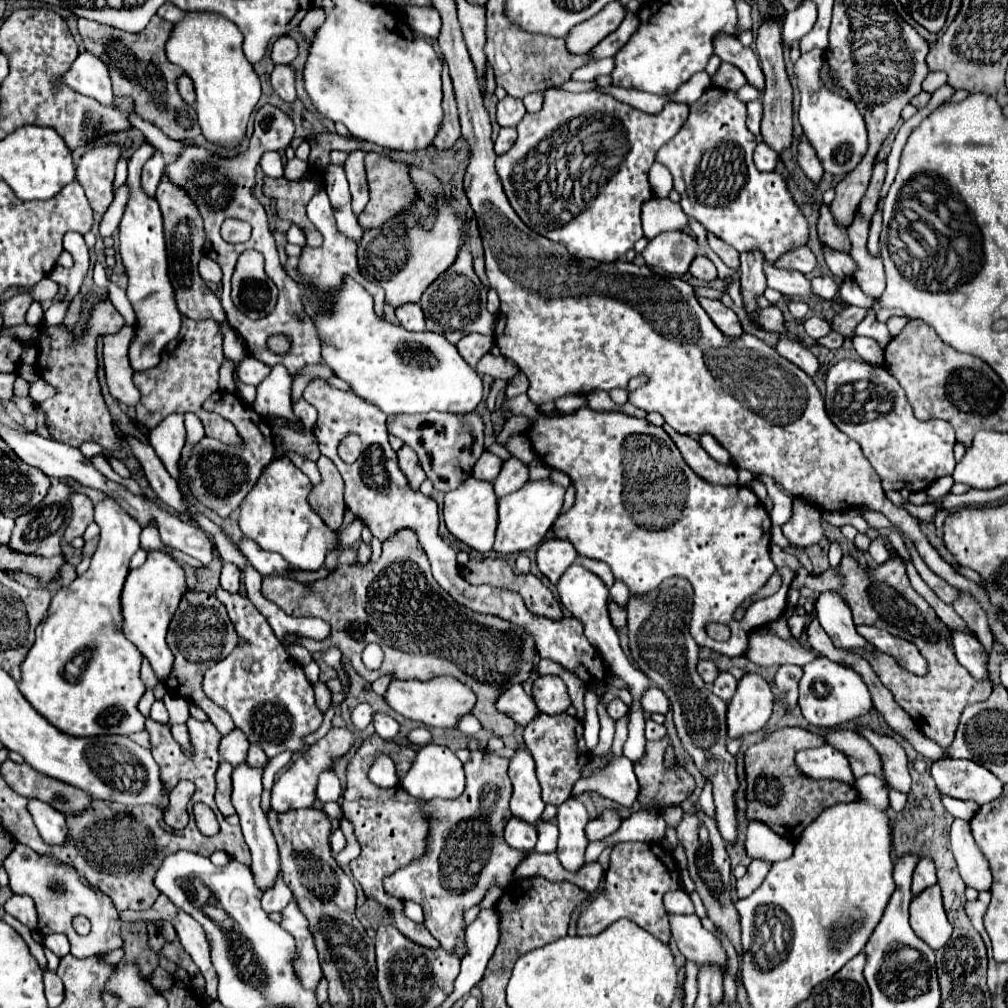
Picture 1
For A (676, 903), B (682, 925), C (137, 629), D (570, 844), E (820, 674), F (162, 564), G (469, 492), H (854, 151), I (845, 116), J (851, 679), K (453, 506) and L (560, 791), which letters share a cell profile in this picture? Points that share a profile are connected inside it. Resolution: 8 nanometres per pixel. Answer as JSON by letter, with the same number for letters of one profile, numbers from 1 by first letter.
{"A":1,"B":2,"C":3,"D":4,"E":5,"F":3,"G":6,"H":7,"I":7,"J":5,"K":6,"L":8}

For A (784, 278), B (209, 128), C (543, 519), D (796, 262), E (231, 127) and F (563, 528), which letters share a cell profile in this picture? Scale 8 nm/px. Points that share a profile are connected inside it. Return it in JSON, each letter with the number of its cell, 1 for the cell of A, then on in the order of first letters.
{"A":1,"B":2,"C":3,"D":4,"E":2,"F":5}

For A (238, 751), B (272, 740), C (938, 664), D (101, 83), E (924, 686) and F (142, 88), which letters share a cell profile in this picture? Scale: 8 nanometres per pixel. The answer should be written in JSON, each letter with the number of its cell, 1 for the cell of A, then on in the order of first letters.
{"A":1,"B":2,"C":3,"D":4,"E":3,"F":5}

